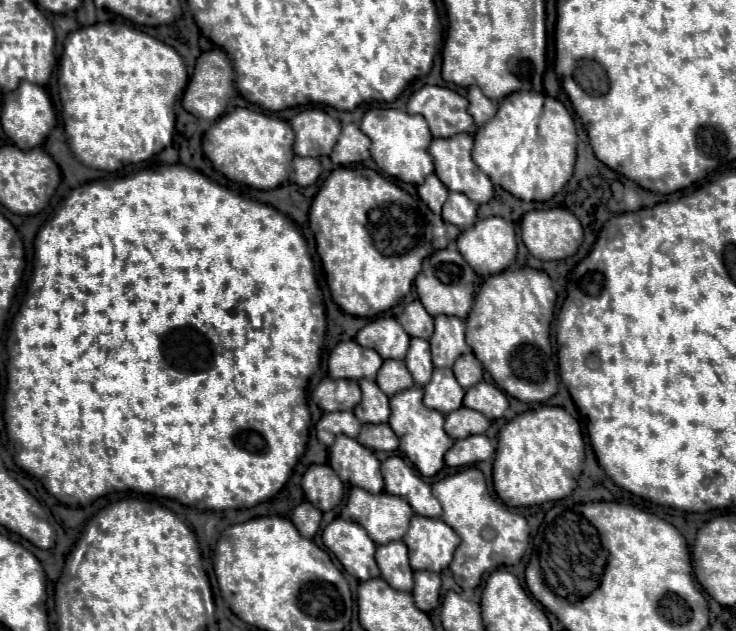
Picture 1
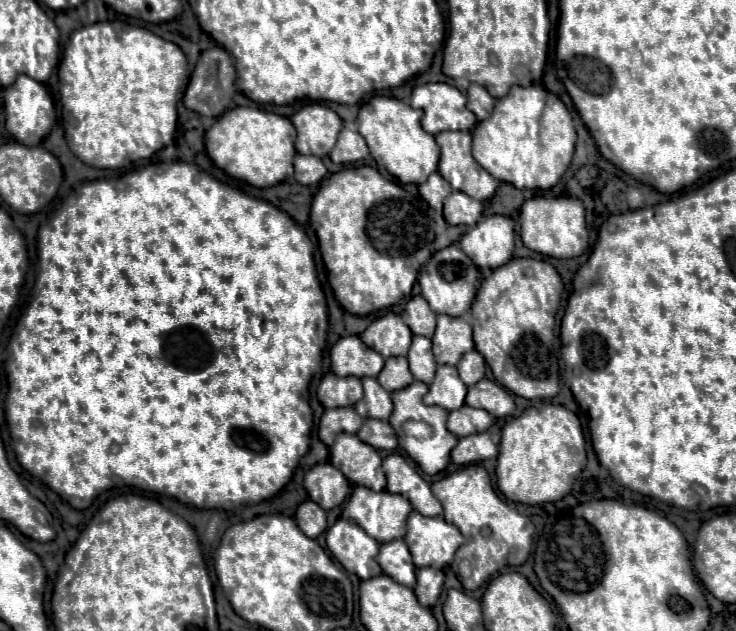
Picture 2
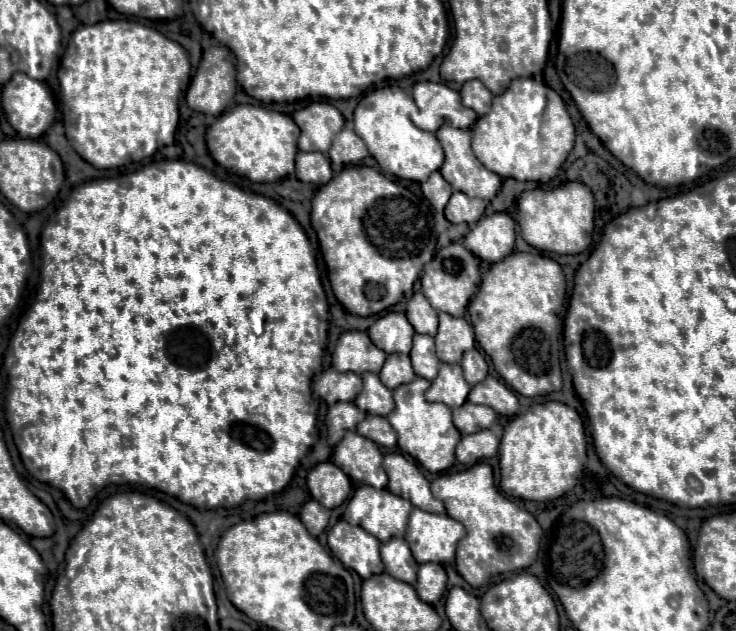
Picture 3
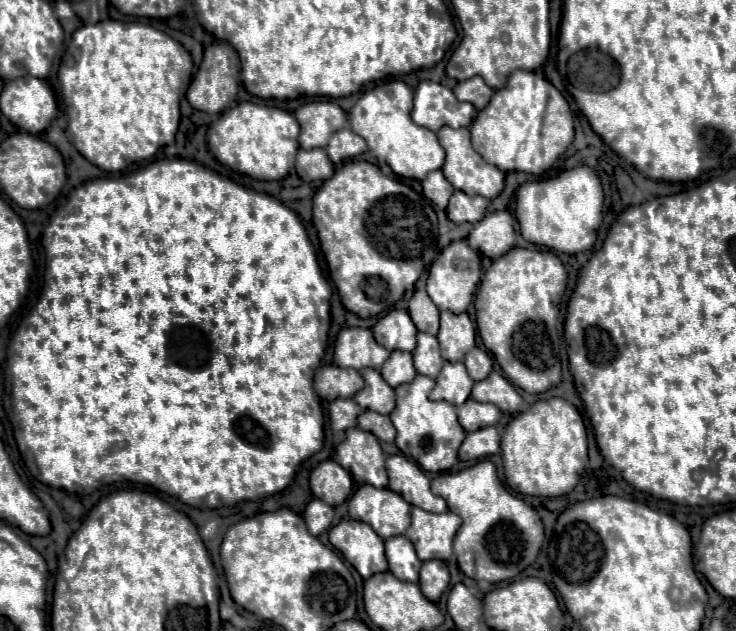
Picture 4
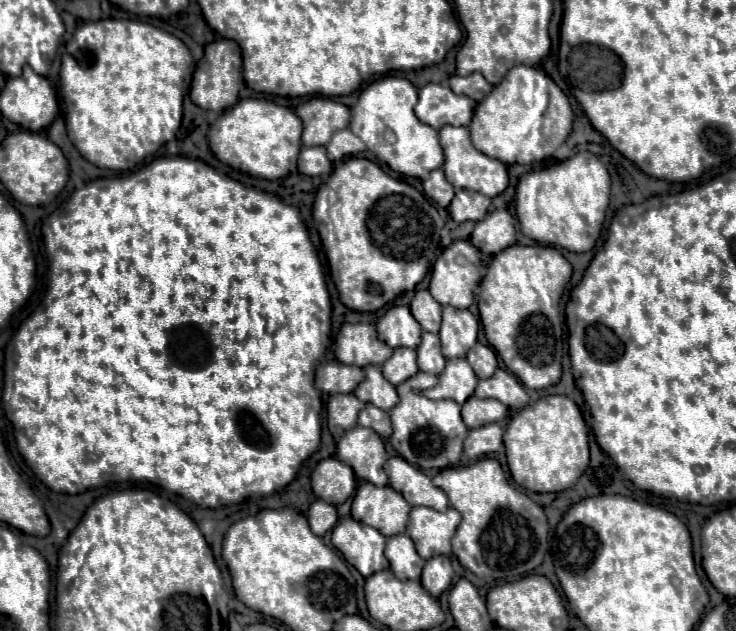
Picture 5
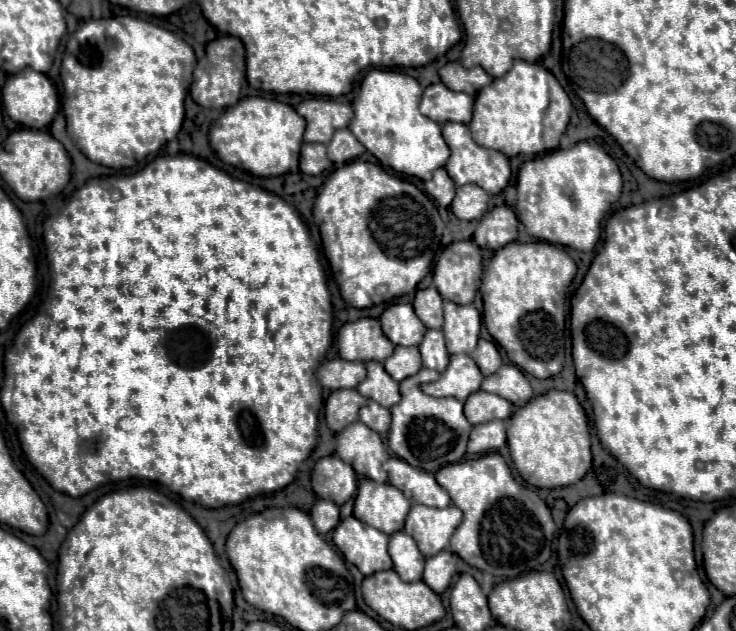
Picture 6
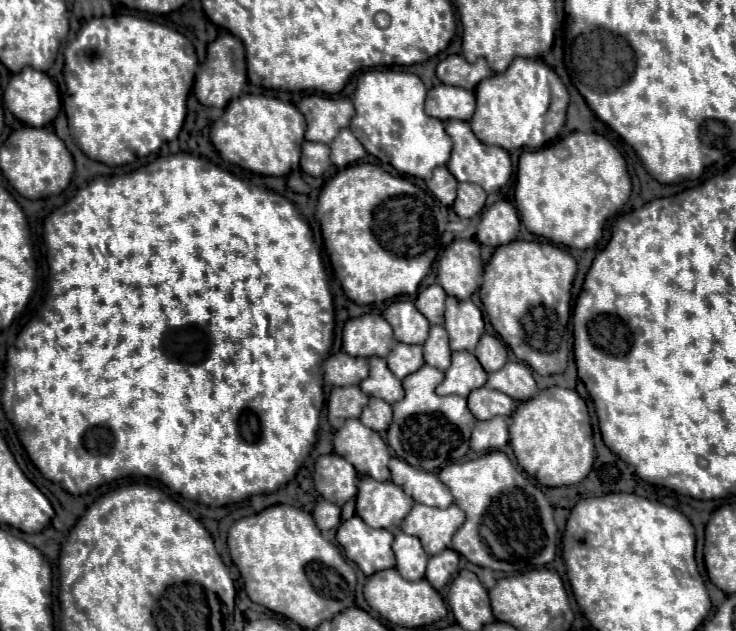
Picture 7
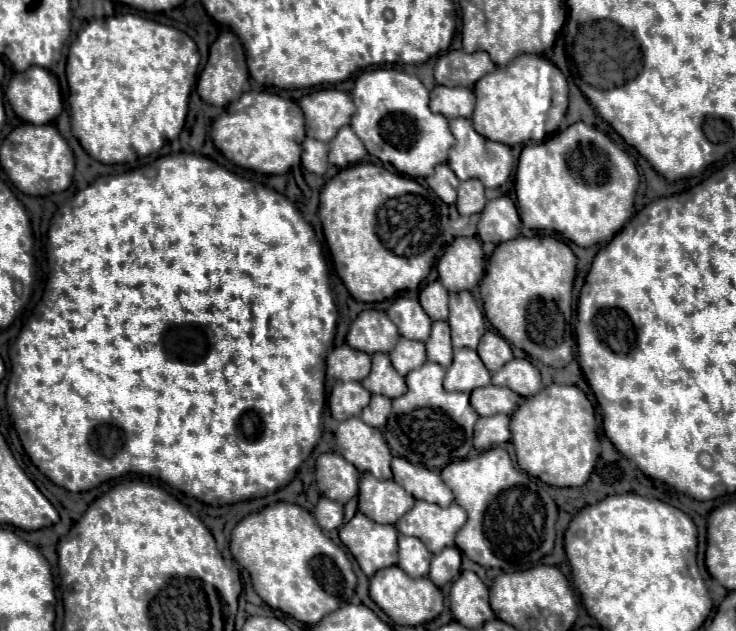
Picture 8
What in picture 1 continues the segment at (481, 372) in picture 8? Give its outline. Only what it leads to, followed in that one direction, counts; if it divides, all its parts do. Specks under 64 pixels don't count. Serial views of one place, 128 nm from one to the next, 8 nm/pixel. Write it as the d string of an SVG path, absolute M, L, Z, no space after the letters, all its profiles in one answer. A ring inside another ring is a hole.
M436 368L432 380L424 386L424 406L450 414L462 406L464 390L460 388L450 368Z

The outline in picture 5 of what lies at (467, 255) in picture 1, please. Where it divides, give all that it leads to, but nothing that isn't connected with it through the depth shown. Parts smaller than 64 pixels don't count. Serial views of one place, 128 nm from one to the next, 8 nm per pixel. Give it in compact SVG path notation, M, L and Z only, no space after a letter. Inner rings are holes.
M494 210L490 212L482 222L476 222L474 232L470 236L470 242L484 254L498 254L504 248L512 246L516 242L516 228L514 228L514 218L508 210Z

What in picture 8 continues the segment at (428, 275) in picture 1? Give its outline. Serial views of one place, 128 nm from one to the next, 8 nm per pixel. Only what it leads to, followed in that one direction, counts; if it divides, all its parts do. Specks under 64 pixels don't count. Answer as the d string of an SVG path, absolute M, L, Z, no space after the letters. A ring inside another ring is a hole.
M456 238L438 260L438 276L448 292L472 290L484 274L484 252L478 238Z

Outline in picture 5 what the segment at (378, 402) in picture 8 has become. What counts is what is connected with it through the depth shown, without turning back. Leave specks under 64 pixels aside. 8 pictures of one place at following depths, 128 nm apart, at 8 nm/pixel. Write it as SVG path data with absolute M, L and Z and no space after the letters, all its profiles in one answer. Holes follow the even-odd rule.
M366 404L364 410L358 416L358 424L364 428L372 428L374 432L378 432L384 438L392 436L392 426L390 426L390 416L388 412L376 408L374 404Z

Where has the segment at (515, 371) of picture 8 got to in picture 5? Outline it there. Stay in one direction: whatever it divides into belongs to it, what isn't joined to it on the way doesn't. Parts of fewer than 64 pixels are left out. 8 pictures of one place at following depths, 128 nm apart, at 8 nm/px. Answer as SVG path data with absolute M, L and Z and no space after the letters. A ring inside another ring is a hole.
M496 370L492 378L480 380L474 392L476 398L494 398L508 406L510 410L520 410L528 404L528 394L524 386L508 370Z

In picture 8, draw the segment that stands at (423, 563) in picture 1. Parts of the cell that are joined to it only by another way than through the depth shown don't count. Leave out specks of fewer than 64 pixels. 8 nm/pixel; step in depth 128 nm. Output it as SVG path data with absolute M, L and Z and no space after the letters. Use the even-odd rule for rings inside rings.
M418 500L410 512L406 512L396 528L404 536L416 536L424 546L436 554L446 546L454 546L454 536L466 522L466 512L452 502L448 508Z

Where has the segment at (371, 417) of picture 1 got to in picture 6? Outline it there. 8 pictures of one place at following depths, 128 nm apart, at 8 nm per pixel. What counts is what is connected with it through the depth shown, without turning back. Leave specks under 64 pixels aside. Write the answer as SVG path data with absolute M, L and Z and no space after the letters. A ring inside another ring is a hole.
M368 362L368 376L366 380L356 388L362 396L376 400L384 408L392 408L394 404L400 402L400 392L398 392L398 382L394 382L384 366L380 362Z

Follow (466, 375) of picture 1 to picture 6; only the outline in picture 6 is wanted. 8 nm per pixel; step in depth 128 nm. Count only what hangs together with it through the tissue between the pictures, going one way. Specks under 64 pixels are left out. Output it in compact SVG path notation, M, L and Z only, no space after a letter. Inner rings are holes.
M482 338L478 340L478 346L472 354L472 360L478 364L478 368L484 376L490 376L492 372L496 372L502 366L502 358L500 358L496 344L490 340L482 340Z

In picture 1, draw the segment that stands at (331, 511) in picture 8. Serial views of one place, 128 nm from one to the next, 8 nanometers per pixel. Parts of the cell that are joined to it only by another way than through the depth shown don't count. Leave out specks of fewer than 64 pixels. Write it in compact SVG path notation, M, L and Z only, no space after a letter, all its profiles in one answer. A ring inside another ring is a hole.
M302 502L294 508L290 520L304 538L312 538L320 528L320 518L322 518L322 512L316 506Z

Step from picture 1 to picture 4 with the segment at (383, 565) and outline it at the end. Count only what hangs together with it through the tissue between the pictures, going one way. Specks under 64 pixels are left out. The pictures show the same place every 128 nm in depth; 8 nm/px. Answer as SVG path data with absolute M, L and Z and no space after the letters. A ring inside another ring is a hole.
M392 536L386 540L386 558L388 570L406 582L418 582L422 560L416 556L412 542L406 536Z

